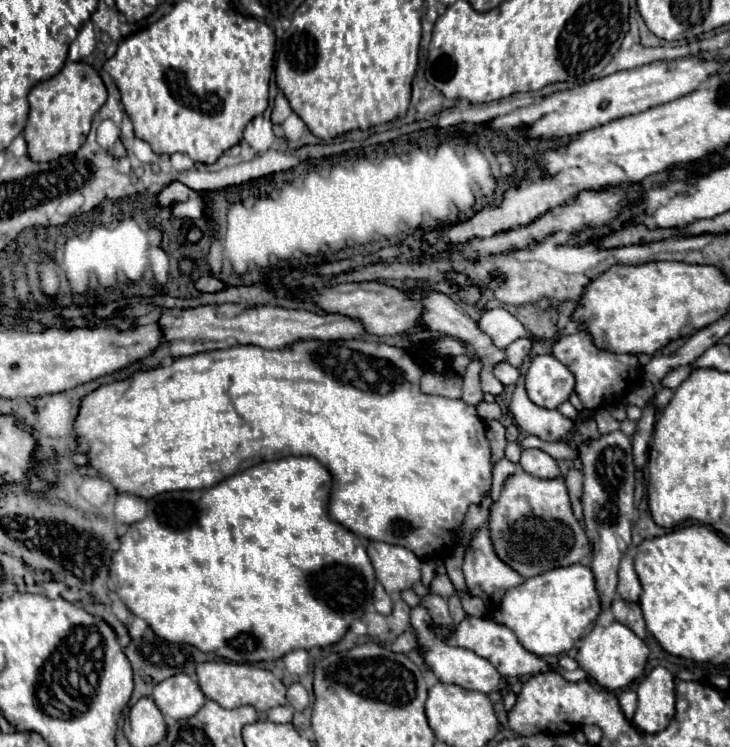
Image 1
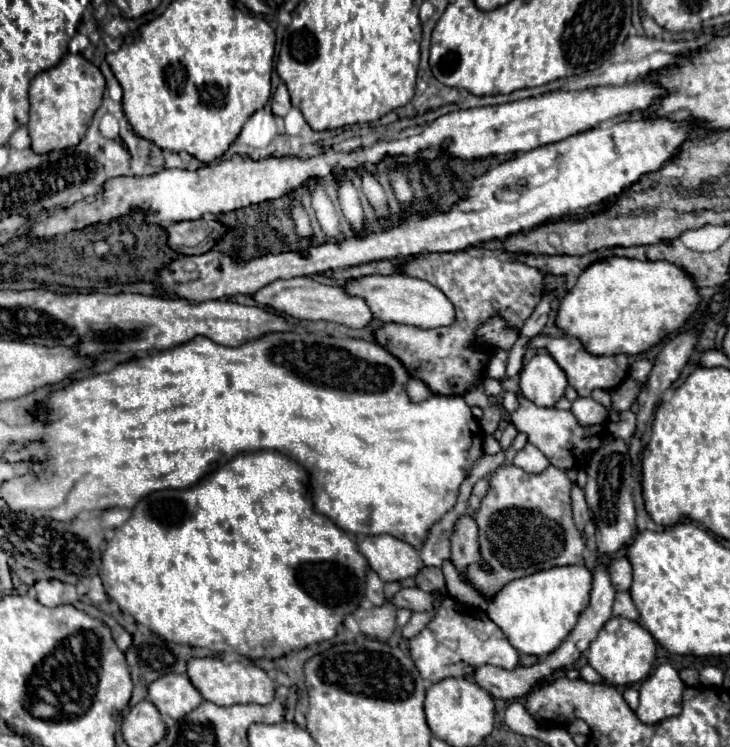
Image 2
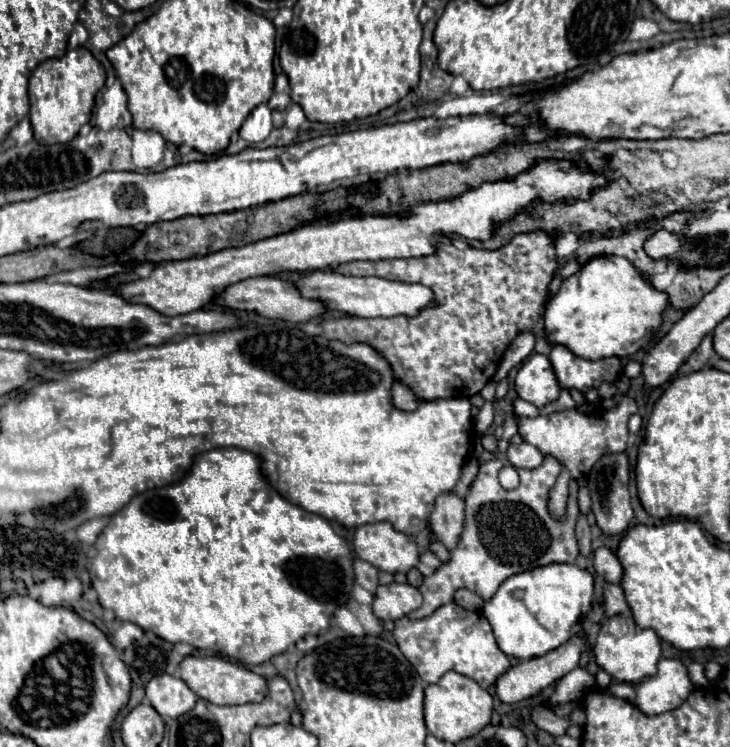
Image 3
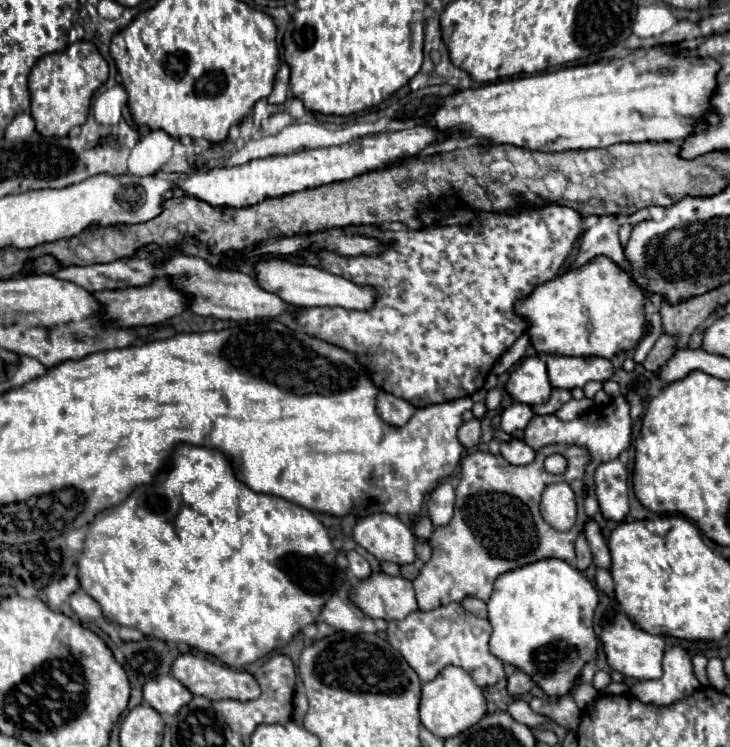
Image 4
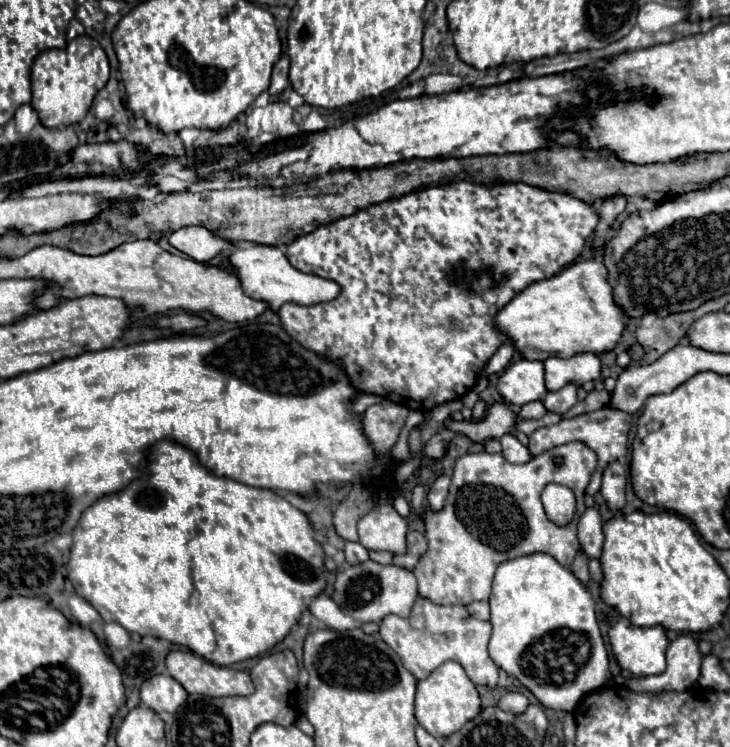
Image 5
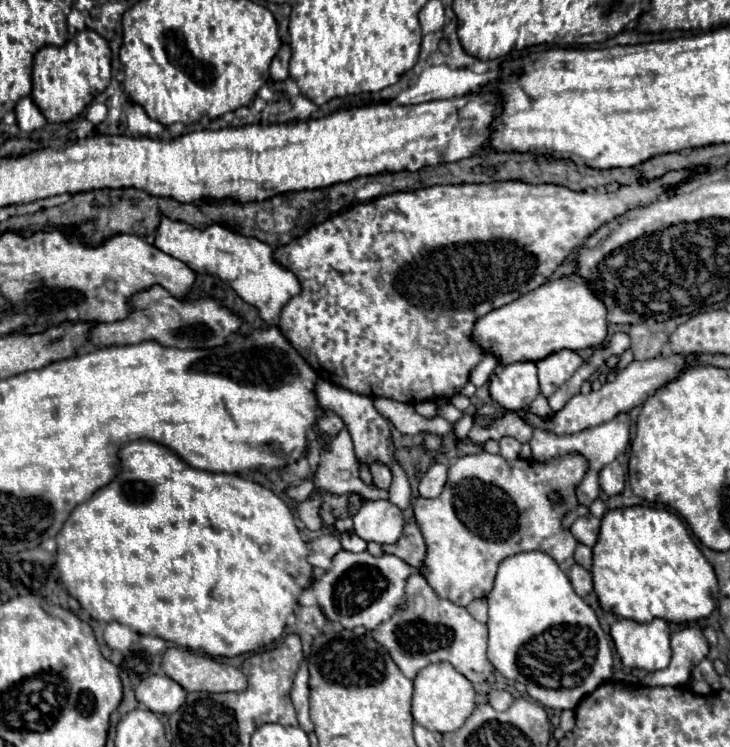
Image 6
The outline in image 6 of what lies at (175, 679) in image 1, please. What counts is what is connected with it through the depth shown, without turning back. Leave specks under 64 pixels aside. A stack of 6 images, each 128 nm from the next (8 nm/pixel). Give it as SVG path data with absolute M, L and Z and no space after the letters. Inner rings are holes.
M154 674L138 684L136 700L156 714L172 714L184 704L186 692L172 678Z

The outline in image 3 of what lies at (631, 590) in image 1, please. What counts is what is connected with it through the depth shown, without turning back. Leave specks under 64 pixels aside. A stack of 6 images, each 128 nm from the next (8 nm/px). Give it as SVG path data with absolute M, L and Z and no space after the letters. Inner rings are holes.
M598 548L594 552L594 568L610 584L620 584L622 574L624 574L620 560L608 548Z

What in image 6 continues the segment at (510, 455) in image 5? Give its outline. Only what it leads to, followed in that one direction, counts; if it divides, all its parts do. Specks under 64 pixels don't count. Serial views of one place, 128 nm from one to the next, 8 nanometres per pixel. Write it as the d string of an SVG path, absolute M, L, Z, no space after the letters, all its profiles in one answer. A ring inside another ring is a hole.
M502 438L500 440L500 456L504 456L506 460L516 460L520 456L520 442L516 438Z

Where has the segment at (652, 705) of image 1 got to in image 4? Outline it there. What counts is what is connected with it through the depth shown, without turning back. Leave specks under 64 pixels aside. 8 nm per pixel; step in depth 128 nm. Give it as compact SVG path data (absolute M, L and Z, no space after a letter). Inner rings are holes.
M674 646L664 652L662 670L664 674L658 680L640 680L632 684L630 694L644 704L668 706L700 688L700 682L696 680L692 670L690 656L680 646Z

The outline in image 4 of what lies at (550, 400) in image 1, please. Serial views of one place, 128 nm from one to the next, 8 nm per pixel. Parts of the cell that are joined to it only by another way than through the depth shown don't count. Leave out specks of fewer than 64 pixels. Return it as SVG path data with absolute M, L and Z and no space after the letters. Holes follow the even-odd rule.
M542 356L524 358L510 374L506 390L516 402L522 402L528 406L542 404L544 400L548 400L548 396L552 394L552 386L546 374L544 358Z

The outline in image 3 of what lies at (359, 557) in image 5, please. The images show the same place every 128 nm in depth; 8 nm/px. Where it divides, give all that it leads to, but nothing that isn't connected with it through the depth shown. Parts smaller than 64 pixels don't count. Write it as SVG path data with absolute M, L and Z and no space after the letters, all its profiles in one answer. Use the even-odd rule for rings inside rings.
M356 558L354 572L356 572L356 582L360 586L364 586L368 592L376 594L376 588L378 588L378 570L372 564Z

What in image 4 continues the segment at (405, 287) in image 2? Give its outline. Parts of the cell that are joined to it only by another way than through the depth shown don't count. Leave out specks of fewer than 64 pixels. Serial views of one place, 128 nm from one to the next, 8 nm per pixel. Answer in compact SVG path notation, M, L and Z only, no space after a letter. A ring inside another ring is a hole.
M270 258L256 264L256 278L258 284L268 290L276 292L284 302L300 308L316 308L316 306L340 306L346 310L370 310L378 300L378 290L372 286L354 284L342 276L330 274L316 266L302 266L292 264L282 258Z

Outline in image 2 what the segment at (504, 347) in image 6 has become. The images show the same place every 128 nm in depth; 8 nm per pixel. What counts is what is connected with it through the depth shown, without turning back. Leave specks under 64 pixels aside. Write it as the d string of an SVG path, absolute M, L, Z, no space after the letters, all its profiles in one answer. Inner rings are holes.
M612 256L610 260L594 262L580 276L576 286L564 296L558 308L556 324L568 336L582 340L584 348L596 356L612 356L612 354L642 354L656 346L664 336L678 332L688 318L700 306L698 286L688 272L674 266L672 262L640 262L632 258Z

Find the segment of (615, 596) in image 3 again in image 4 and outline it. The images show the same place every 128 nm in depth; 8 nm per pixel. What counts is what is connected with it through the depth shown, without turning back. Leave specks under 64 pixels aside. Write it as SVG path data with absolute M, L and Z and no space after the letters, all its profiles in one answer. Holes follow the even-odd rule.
M598 570L596 572L596 586L602 590L602 592L606 592L610 598L614 598L614 582L612 582L612 576L610 576L610 572L608 570Z

